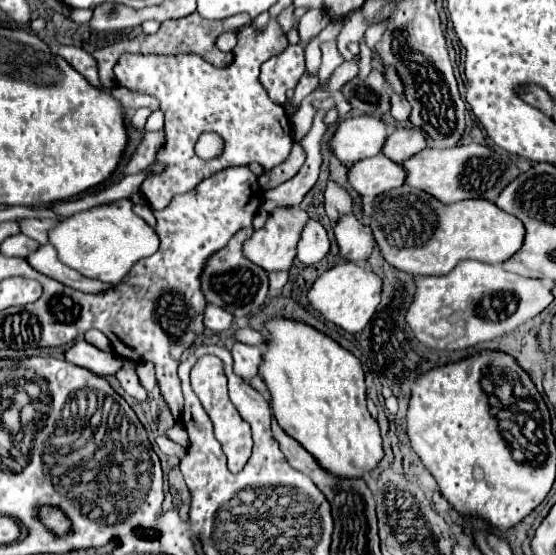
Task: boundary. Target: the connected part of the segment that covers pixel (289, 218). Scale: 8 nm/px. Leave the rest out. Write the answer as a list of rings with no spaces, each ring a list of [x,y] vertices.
[[[300,207],[274,209],[270,213],[266,225],[260,231],[254,231],[254,235],[244,243],[244,255],[246,255],[246,259],[250,259],[252,263],[260,265],[268,273],[288,271],[292,267],[292,263],[294,263],[296,243],[300,239],[300,229],[304,227],[306,221],[308,221],[308,215]]]

